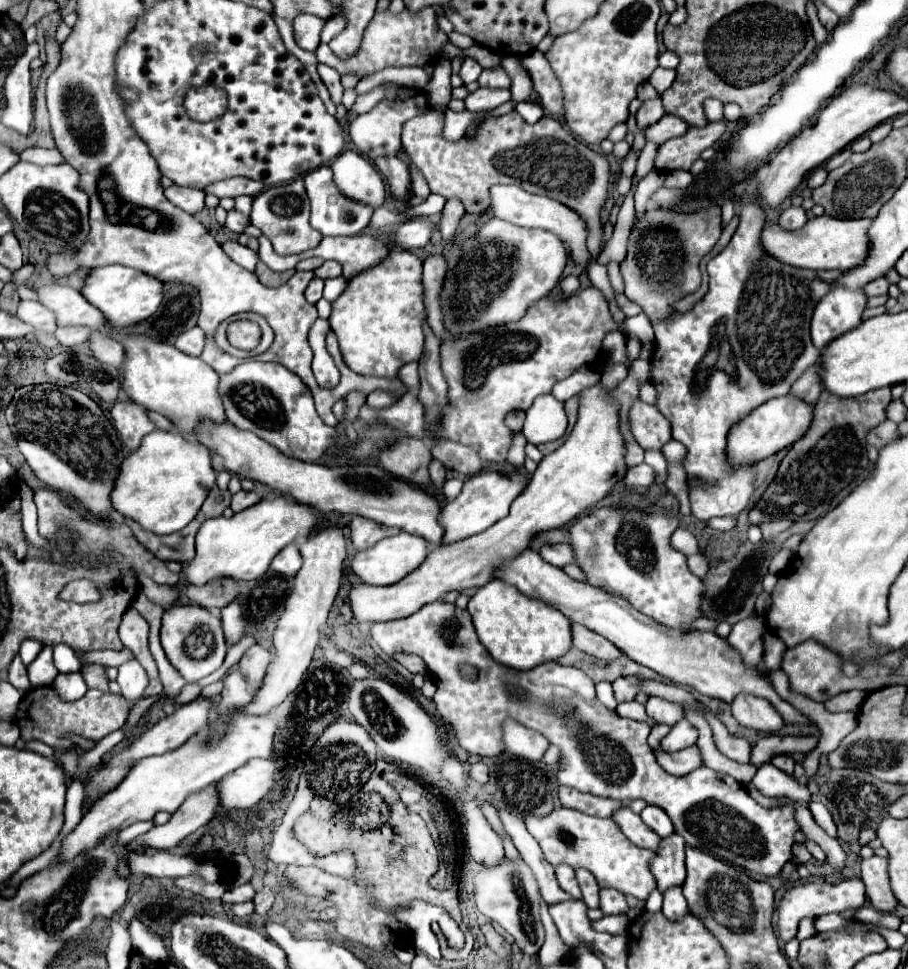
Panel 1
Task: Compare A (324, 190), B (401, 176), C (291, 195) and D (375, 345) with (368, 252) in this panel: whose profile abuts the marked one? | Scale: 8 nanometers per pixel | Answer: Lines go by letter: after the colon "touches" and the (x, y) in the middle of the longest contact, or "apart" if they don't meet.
A: touches (344, 235)
B: apart
C: touches (307, 249)
D: touches (370, 266)

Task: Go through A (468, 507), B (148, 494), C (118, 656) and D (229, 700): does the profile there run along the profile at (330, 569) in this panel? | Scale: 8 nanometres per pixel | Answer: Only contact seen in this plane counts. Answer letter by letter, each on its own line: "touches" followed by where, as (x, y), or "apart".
A: apart
B: apart
C: apart
D: touches (245, 703)

